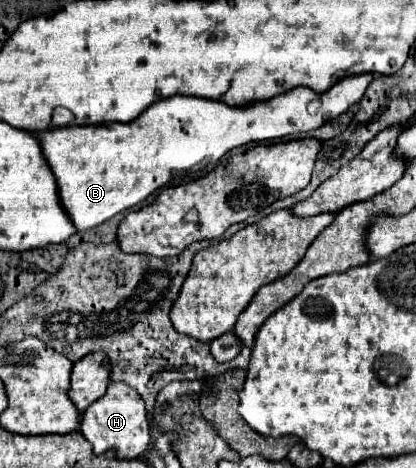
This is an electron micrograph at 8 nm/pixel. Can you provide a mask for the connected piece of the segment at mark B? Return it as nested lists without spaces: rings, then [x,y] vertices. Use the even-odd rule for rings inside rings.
[[[352,75],[336,83],[336,87],[324,95],[316,95],[316,91],[306,87],[296,87],[296,91],[286,91],[284,95],[268,99],[268,103],[252,103],[252,107],[224,107],[210,99],[176,95],[152,103],[136,123],[56,127],[36,133],[36,139],[56,177],[60,203],[66,215],[76,231],[86,231],[142,203],[178,171],[216,163],[230,149],[250,141],[270,141],[318,129],[358,103],[372,77],[374,75]]]

